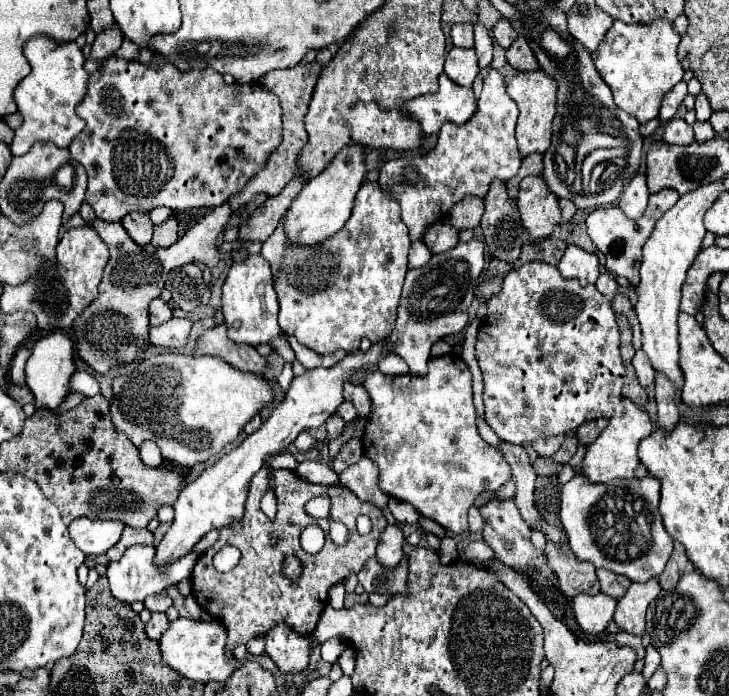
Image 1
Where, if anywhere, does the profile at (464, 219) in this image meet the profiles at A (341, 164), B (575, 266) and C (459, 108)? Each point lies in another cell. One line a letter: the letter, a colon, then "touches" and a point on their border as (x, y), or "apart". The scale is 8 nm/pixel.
A: apart
B: apart
C: apart

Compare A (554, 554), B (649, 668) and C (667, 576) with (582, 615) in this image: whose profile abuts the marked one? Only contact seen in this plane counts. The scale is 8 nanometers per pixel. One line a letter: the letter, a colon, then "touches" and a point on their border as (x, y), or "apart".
A: touches (585, 593)
B: apart
C: apart

